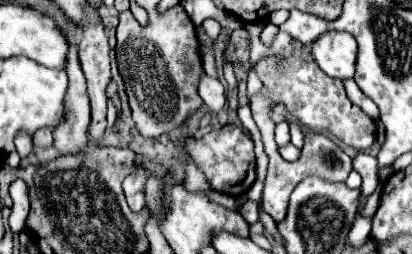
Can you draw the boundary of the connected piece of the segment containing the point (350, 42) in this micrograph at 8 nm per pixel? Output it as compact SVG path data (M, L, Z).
M328 30L310 44L312 56L322 72L332 78L352 78L356 62L356 40L348 32Z

